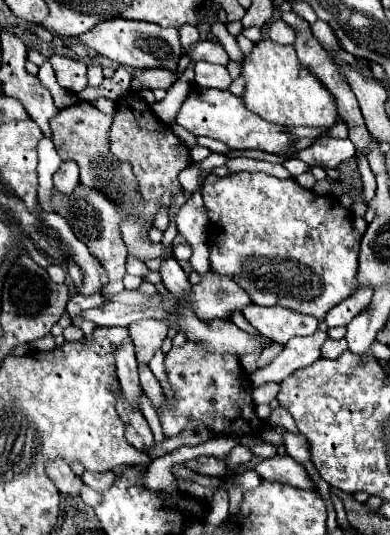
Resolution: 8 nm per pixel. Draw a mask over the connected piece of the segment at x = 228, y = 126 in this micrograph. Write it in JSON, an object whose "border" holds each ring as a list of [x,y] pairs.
{"border":[[[194,86],[190,90],[190,94],[186,96],[186,100],[182,102],[182,106],[176,114],[176,122],[182,128],[186,128],[188,132],[192,132],[194,136],[214,134],[210,138],[220,140],[220,142],[224,142],[224,144],[228,144],[230,148],[236,148],[236,150],[256,148],[256,150],[288,156],[290,148],[292,148],[292,138],[284,132],[284,128],[280,124],[272,124],[272,122],[262,120],[258,114],[250,112],[242,104],[242,98],[234,96],[228,90],[208,90],[208,88]]]}

